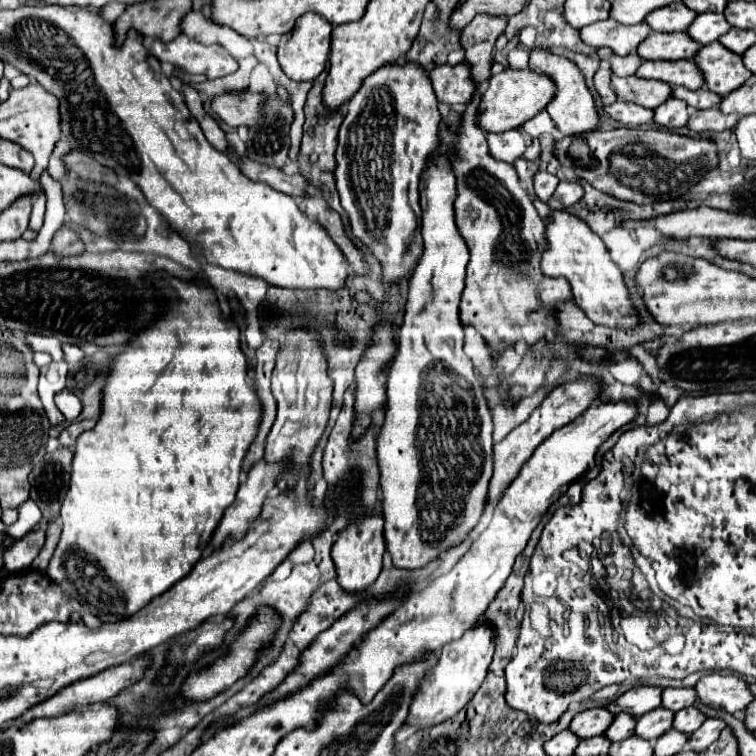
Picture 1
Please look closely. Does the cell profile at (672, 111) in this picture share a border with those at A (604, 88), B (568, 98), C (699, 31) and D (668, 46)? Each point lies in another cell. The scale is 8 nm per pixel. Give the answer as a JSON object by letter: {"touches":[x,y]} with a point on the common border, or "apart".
{"A":"apart","B":"apart","C":"apart","D":"apart"}

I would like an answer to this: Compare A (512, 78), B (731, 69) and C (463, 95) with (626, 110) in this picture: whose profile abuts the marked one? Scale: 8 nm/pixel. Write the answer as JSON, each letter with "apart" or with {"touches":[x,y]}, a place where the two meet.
{"A":"apart","B":"apart","C":"apart"}

